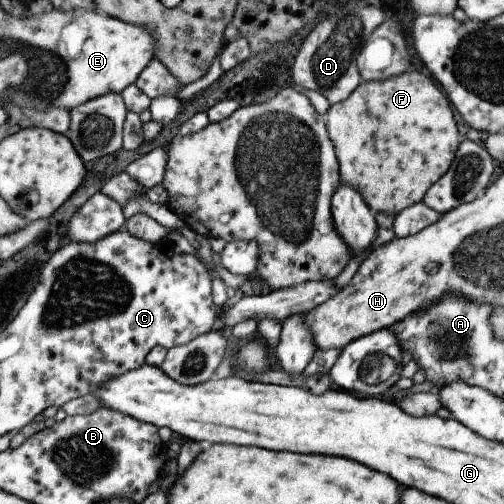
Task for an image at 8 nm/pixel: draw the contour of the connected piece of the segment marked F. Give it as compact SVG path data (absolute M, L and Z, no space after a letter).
M407 70L407 72L400 74L396 77L391 77L382 81L360 81L360 83L353 89L353 92L345 100L332 104L325 112L324 123L326 126L326 133L331 141L334 155L338 164L338 177L341 185L351 187L356 190L364 200L364 203L370 208L373 214L384 213L393 218L398 212L401 212L404 208L411 205L421 203L426 190L436 180L439 180L443 176L444 172L447 172L455 149L461 141L461 135L457 131L457 124L453 120L453 112L449 108L448 98L439 91L436 82L432 78L428 78L419 72Z

